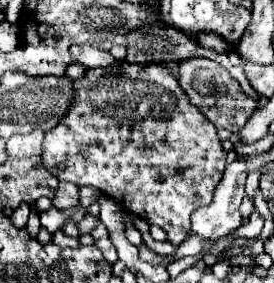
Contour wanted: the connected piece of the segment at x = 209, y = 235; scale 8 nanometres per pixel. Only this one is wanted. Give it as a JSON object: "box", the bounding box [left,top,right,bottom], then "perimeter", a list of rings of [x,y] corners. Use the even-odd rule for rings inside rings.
{"box":[191,161,247,239],"perimeter":[[[235,161],[225,169],[211,205],[199,207],[191,215],[195,235],[203,239],[219,239],[227,233],[233,233],[241,225],[243,219],[239,205],[245,197],[245,179],[247,167],[243,161]]]}

